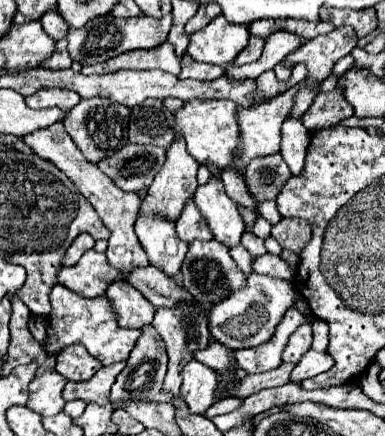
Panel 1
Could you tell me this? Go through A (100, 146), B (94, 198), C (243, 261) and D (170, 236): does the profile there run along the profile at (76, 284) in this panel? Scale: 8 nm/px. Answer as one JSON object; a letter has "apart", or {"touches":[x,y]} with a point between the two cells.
{"A":"apart","B":{"touches":[112,265]},"C":"apart","D":"apart"}

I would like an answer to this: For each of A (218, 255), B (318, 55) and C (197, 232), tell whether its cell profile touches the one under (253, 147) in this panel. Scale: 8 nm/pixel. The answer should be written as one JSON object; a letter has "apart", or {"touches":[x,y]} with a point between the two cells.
{"A":"apart","B":{"touches":[295,97]},"C":"apart"}

